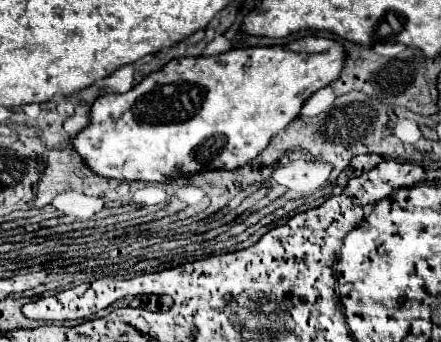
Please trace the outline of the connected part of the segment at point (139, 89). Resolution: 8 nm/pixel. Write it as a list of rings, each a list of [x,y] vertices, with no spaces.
[[[303,36],[281,46],[233,48],[219,56],[175,58],[129,92],[99,96],[91,106],[91,124],[71,142],[91,170],[105,178],[165,182],[207,170],[235,170],[261,154],[271,138],[299,116],[305,98],[335,82],[343,62],[343,46],[323,36]]]

